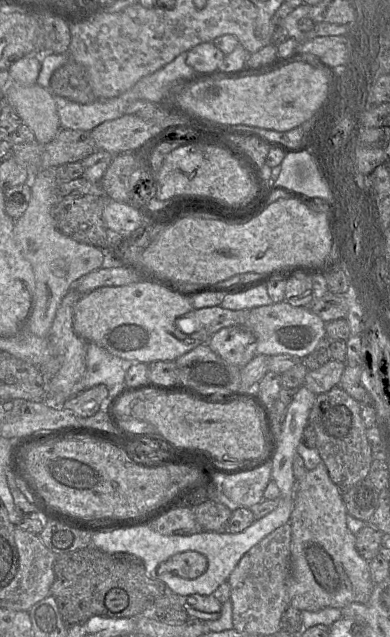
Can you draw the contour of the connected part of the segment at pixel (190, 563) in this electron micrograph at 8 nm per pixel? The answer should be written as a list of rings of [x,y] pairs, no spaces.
[[[184,551],[161,563],[157,574],[171,573],[184,579],[196,579],[208,566],[207,558],[197,551]]]

